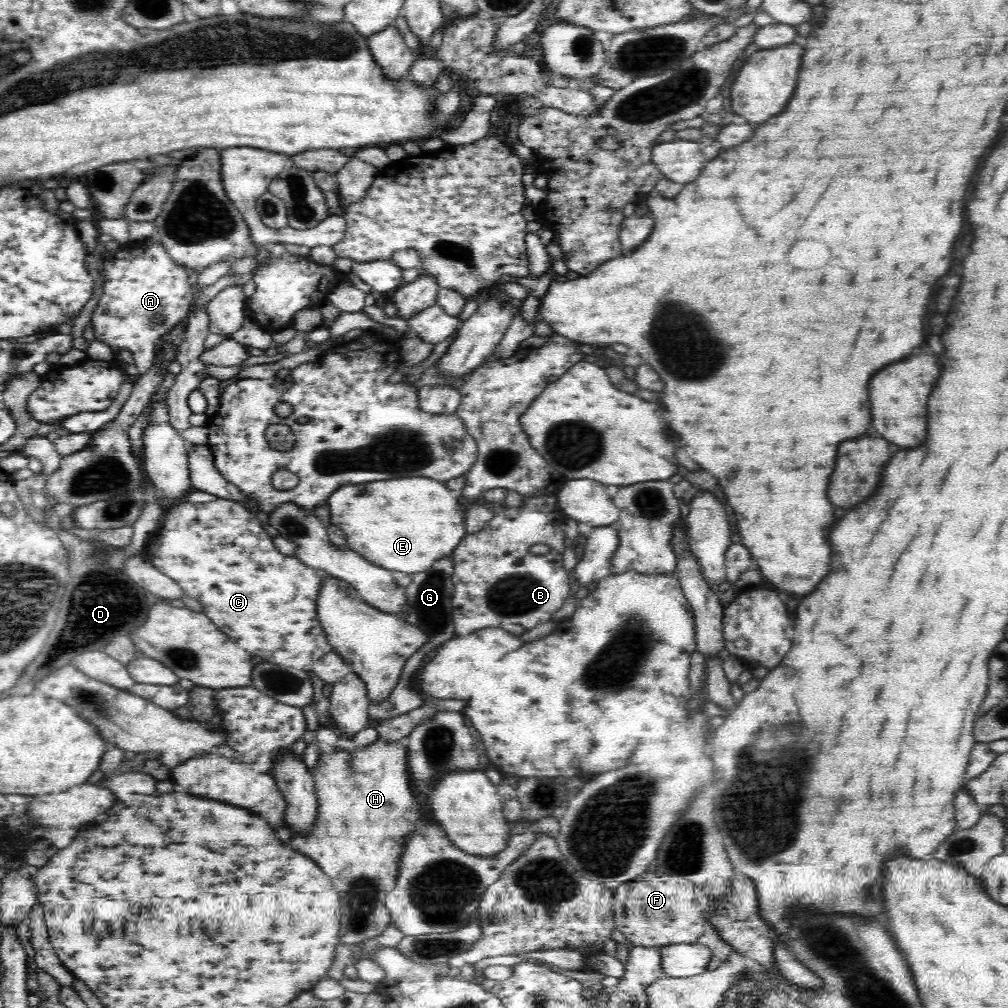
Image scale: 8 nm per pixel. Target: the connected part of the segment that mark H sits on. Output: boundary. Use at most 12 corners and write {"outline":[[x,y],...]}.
{"outline":[[405,741],[320,754],[294,850],[340,893],[340,944],[392,920],[422,822]]}

